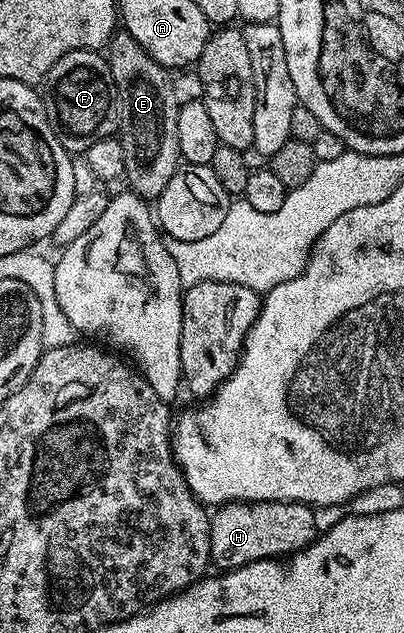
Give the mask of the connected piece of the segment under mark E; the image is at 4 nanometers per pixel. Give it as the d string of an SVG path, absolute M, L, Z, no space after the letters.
M126 32L112 36L105 57L119 97L117 137L125 151L125 182L144 200L157 200L165 192L165 184L173 180L173 172L181 165L177 148L177 112L181 98L175 95L168 67L157 64L137 40Z

